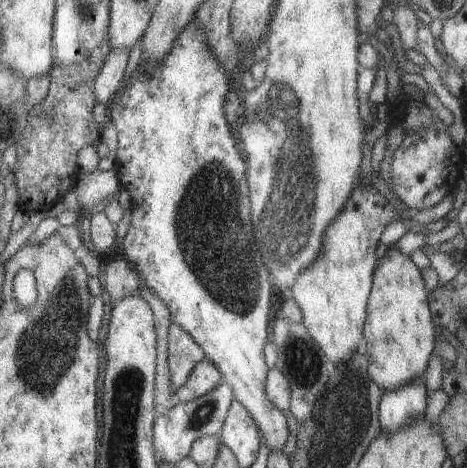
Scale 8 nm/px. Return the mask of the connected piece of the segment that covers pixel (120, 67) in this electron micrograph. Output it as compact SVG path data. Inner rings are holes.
M111 47L100 73L95 79L95 99L107 108L110 107L110 103L116 97L116 93L126 77L128 59L130 59L130 50L115 50Z

